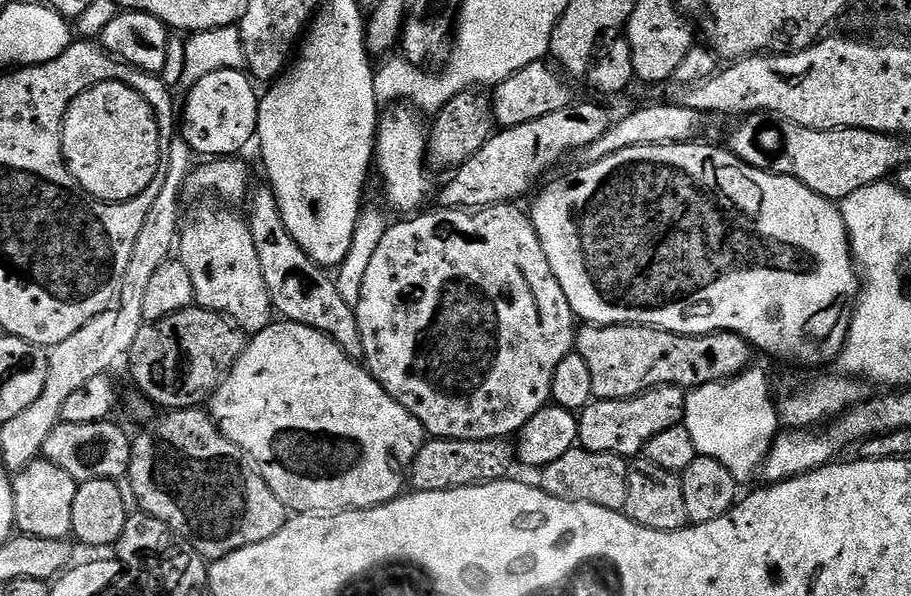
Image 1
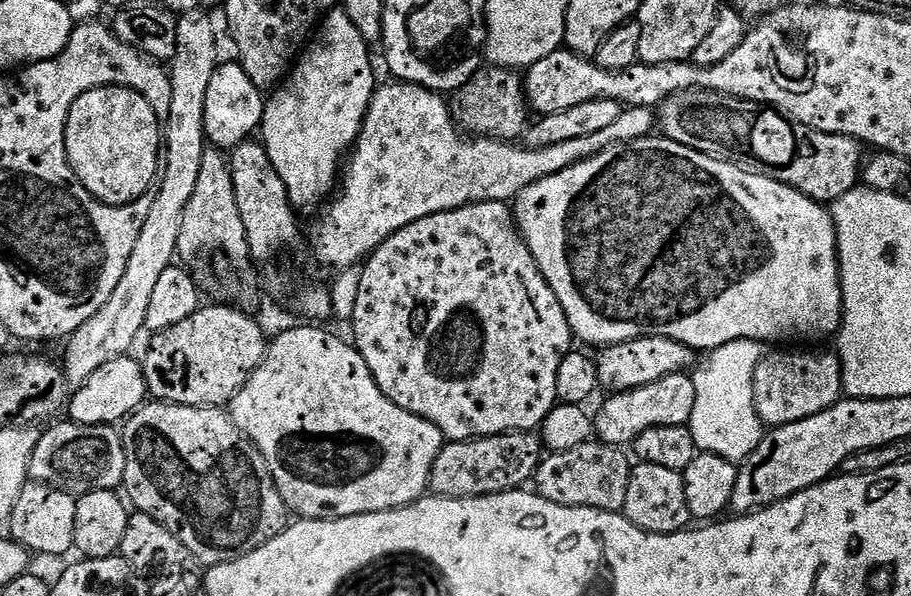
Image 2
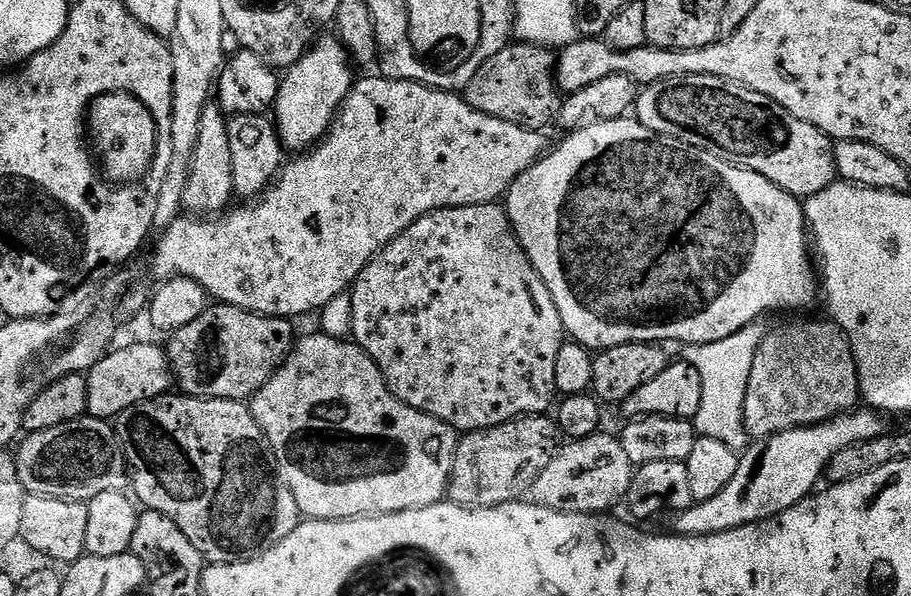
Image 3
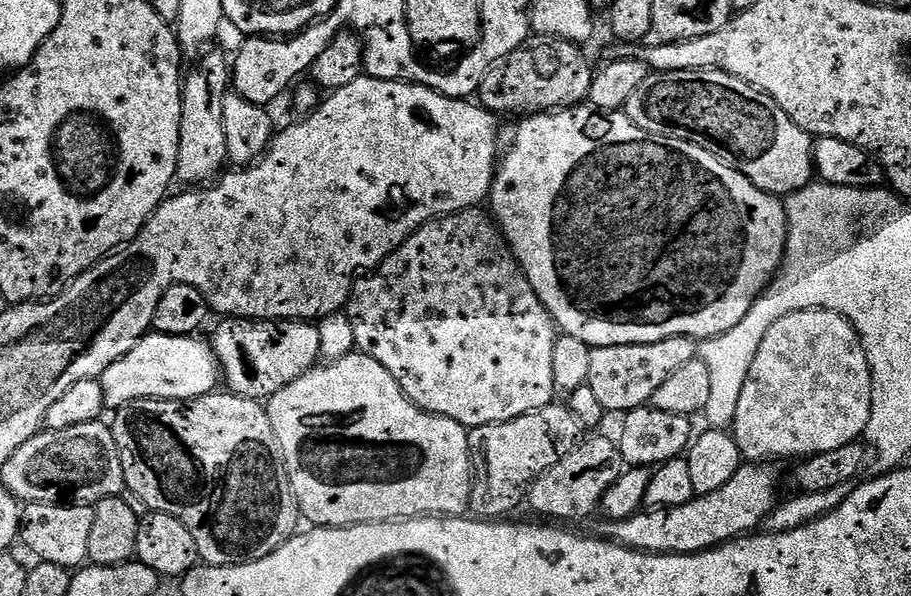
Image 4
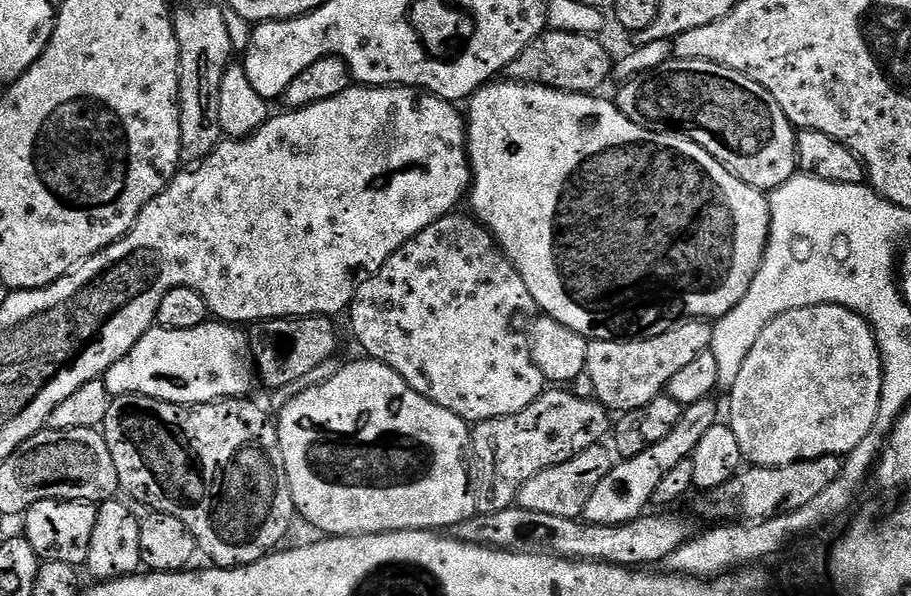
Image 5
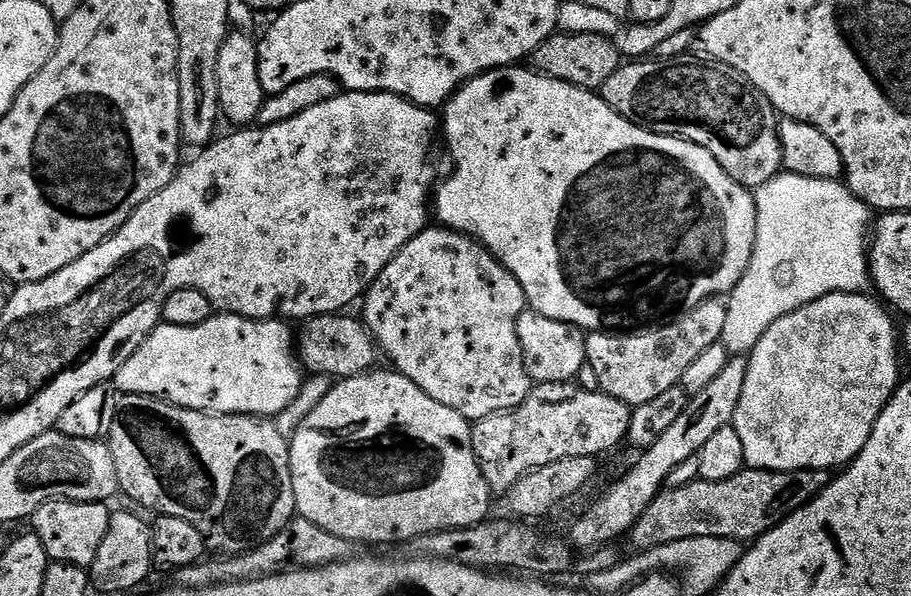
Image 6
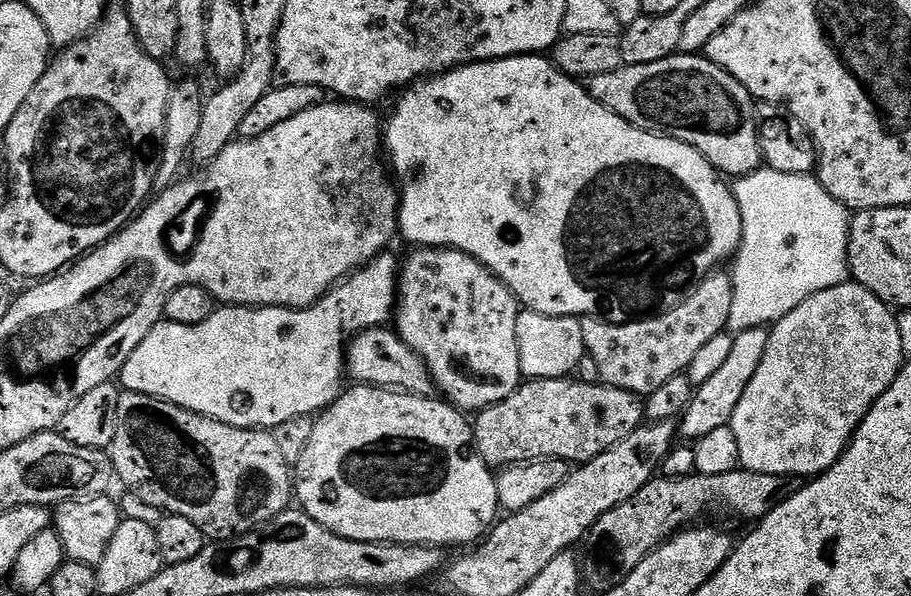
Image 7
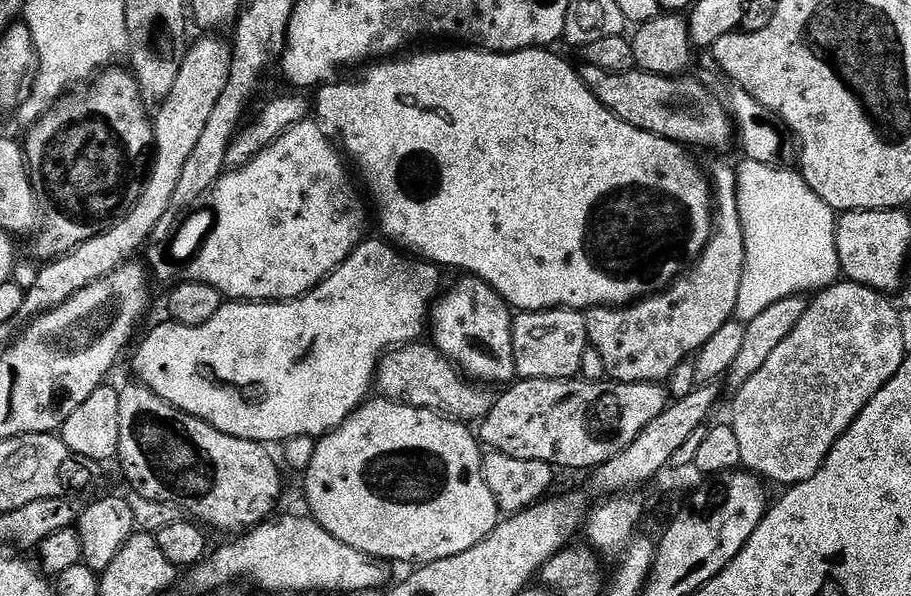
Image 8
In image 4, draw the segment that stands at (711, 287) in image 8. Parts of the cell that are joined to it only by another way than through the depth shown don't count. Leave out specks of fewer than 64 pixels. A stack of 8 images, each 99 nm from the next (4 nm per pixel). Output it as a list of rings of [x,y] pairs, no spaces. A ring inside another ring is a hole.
[[[690,336],[662,338],[662,342],[650,342],[649,344],[593,348],[590,354],[590,378],[587,384],[590,386],[590,390],[594,390],[594,395],[598,398],[598,402],[604,408],[605,413],[623,414],[635,408],[645,407],[651,401],[654,390],[658,390],[658,386],[662,386],[662,382],[666,382],[666,378],[678,374],[678,370],[682,370],[682,366],[686,366],[686,362],[697,359],[697,356],[697,341]]]

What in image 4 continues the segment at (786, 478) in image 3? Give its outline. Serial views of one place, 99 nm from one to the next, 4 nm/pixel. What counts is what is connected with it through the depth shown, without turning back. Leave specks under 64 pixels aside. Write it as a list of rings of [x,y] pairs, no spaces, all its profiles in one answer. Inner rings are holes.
[[[744,462],[739,470],[714,494],[693,496],[690,502],[673,508],[650,508],[635,512],[625,520],[604,522],[599,535],[635,552],[656,552],[660,556],[670,554],[694,554],[705,552],[718,544],[727,544],[745,534],[752,534],[776,508],[776,491],[780,488],[780,476],[768,462]]]

